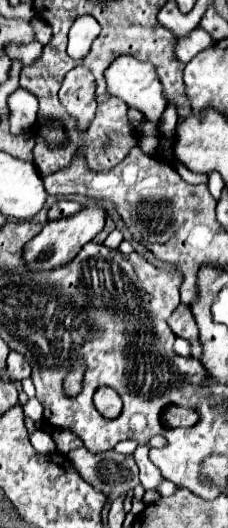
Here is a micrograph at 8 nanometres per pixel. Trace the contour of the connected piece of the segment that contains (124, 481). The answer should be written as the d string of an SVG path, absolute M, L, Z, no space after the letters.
M76 449L68 453L68 458L83 479L92 483L92 487L110 495L108 503L112 503L112 499L116 499L118 495L132 491L140 483L138 467L132 455L120 455L112 449L86 457L77 455Z

